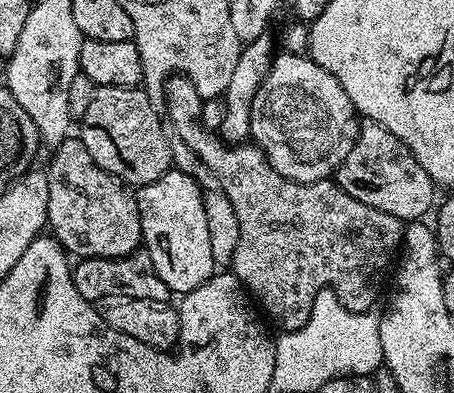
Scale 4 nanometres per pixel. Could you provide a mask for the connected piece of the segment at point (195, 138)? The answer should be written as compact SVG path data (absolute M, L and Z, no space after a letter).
M184 75L171 76L167 81L165 90L167 92L165 119L169 124L170 130L174 134L179 135L181 141L185 141L185 145L189 145L193 149L193 153L197 153L200 161L217 177L219 188L229 197L229 201L233 201L233 213L237 213L237 221L239 222L239 240L237 241L237 249L231 258L230 270L237 276L240 284L250 292L254 302L260 308L263 306L275 318L275 323L279 326L279 329L283 331L301 329L301 325L305 325L305 321L309 321L309 313L313 309L313 301L317 297L317 293L328 289L334 291L336 297L341 301L341 305L345 305L345 309L350 311L371 311L374 308L374 303L379 299L379 290L383 287L383 274L386 273L387 266L390 263L392 266L393 260L400 250L403 241L404 220L393 217L389 213L381 213L381 209L373 209L373 205L365 205L365 201L357 201L357 197L349 197L349 193L345 193L345 189L341 189L339 184L330 178L319 179L315 183L298 183L292 179L286 179L281 173L273 170L269 165L266 153L255 146L254 142L246 141L232 145L220 138L218 134L208 131L200 122L201 100L197 89L193 89L193 85Z

